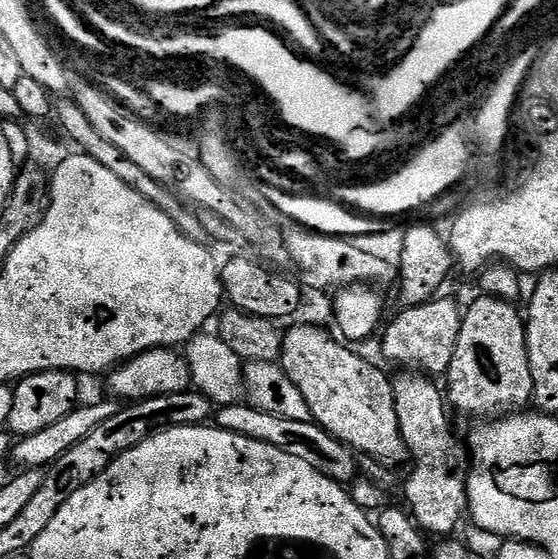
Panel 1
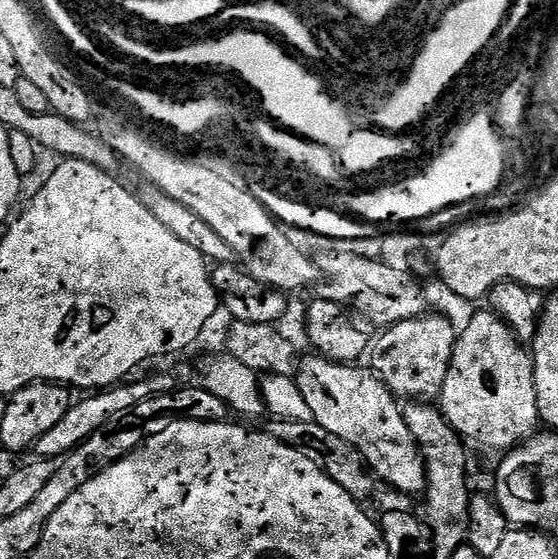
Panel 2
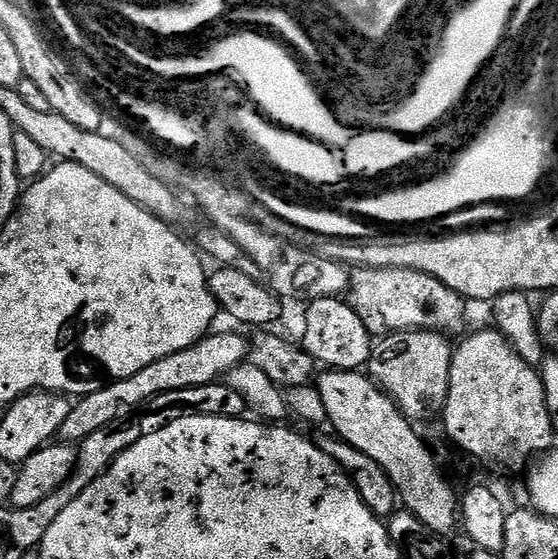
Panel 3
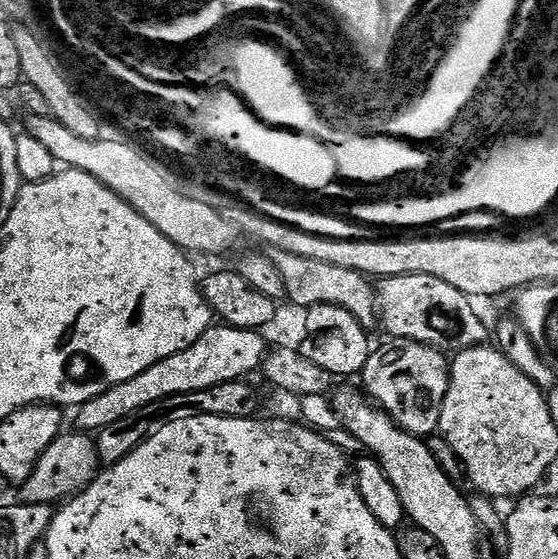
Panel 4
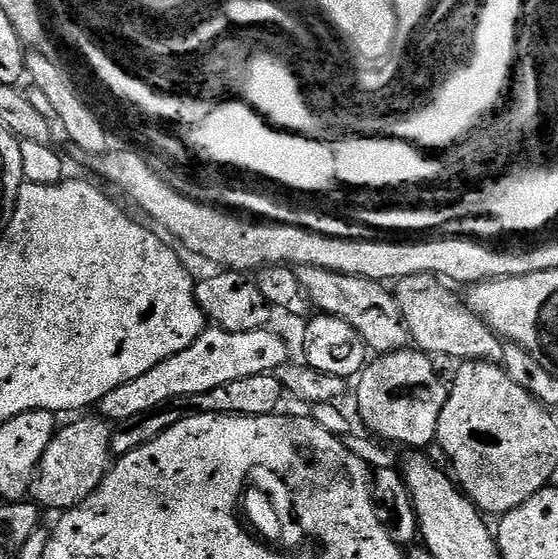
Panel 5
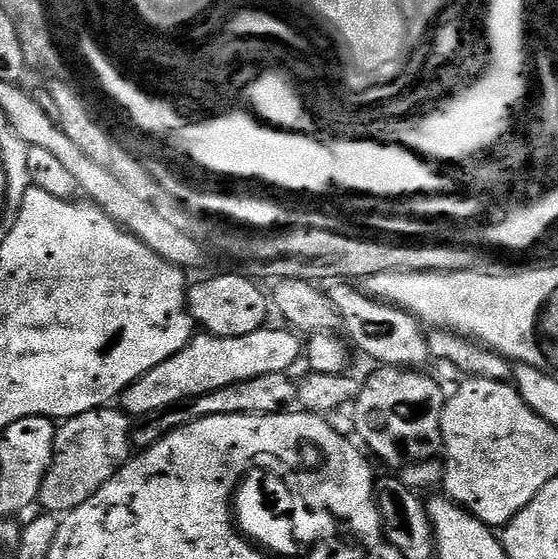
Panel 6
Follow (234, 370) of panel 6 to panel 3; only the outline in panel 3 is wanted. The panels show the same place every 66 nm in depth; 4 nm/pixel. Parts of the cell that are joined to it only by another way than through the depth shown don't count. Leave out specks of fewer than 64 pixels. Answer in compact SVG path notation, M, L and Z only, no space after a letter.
M220 332L217 336L209 334L194 346L162 358L130 378L105 383L102 390L94 390L94 394L86 394L73 403L70 418L66 418L60 427L59 439L66 444L79 445L80 441L90 438L90 434L102 430L102 426L110 426L110 422L155 396L223 381L232 369L248 360L248 345L249 341L243 340L236 332Z

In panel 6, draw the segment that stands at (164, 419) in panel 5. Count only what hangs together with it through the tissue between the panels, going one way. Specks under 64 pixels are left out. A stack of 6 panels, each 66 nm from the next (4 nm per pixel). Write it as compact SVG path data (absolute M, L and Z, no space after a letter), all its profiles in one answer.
M288 372L262 374L246 382L234 382L230 386L222 386L222 390L210 390L210 394L191 396L182 402L174 402L174 406L162 406L162 410L151 412L148 416L135 421L135 447L143 450L154 446L162 438L166 438L166 434L207 416L273 416L275 412L283 412L289 406L296 404L297 381L291 380L290 377Z

